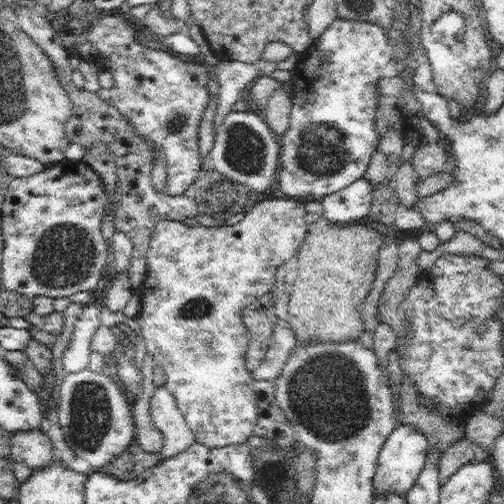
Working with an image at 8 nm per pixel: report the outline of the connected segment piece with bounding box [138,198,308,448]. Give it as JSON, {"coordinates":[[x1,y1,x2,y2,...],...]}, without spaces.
{"coordinates":[[270,198,264,199,254,206,252,212,246,213,244,218,234,224,234,226,186,226,182,221,160,220,151,234,148,248,146,265,148,265,148,276,138,288,140,291,140,301,142,310,138,316,140,330,144,337,144,344,148,350,148,355,154,356,154,362,160,365,166,375,166,387,174,395,177,405,182,410,184,418,190,430,194,433,195,441,209,447,222,448,234,444,246,442,253,434,254,426,258,418,257,397,254,395,254,379,246,366,246,352,248,350,248,330,242,322,242,309,256,299,264,298,270,294,272,285,276,282,276,269,280,263,293,265,300,245,304,242,304,237,308,232,307,224,304,221,304,204,293,199]]}

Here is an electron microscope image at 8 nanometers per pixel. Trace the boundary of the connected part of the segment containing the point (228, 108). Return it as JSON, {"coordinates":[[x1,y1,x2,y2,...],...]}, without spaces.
{"coordinates":[[220,60,212,68,216,80,220,84,218,88,217,114,214,129,220,127,225,117,232,111,232,107,238,100,244,98,248,90,254,85,260,71,261,60,256,63,245,63,239,60]]}

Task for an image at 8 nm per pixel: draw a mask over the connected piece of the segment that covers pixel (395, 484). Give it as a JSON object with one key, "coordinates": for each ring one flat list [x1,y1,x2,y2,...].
{"coordinates":[[398,423,395,429,386,438,380,450,379,459,374,474,374,496,386,495,386,493,398,493,406,498,408,490,414,486,420,476,429,455,428,437,416,426,408,423]]}

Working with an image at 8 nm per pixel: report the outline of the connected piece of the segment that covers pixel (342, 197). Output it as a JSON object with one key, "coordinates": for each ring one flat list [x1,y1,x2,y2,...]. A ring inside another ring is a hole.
{"coordinates":[[361,176,346,188,323,198,323,217,338,224,368,221,375,191,372,183]]}

